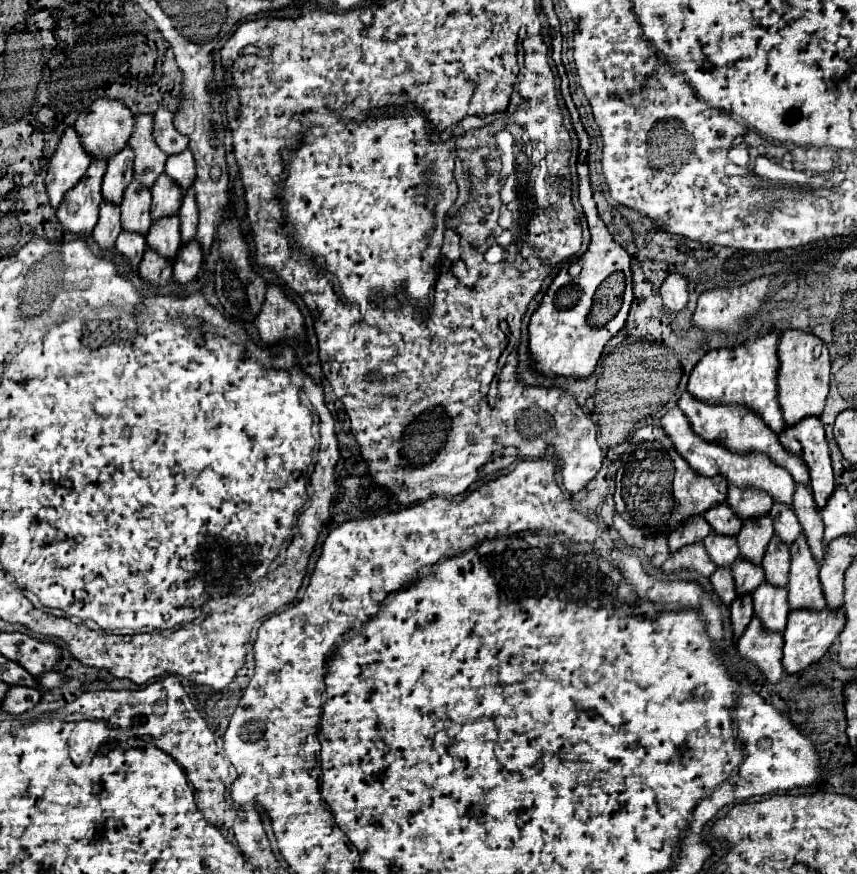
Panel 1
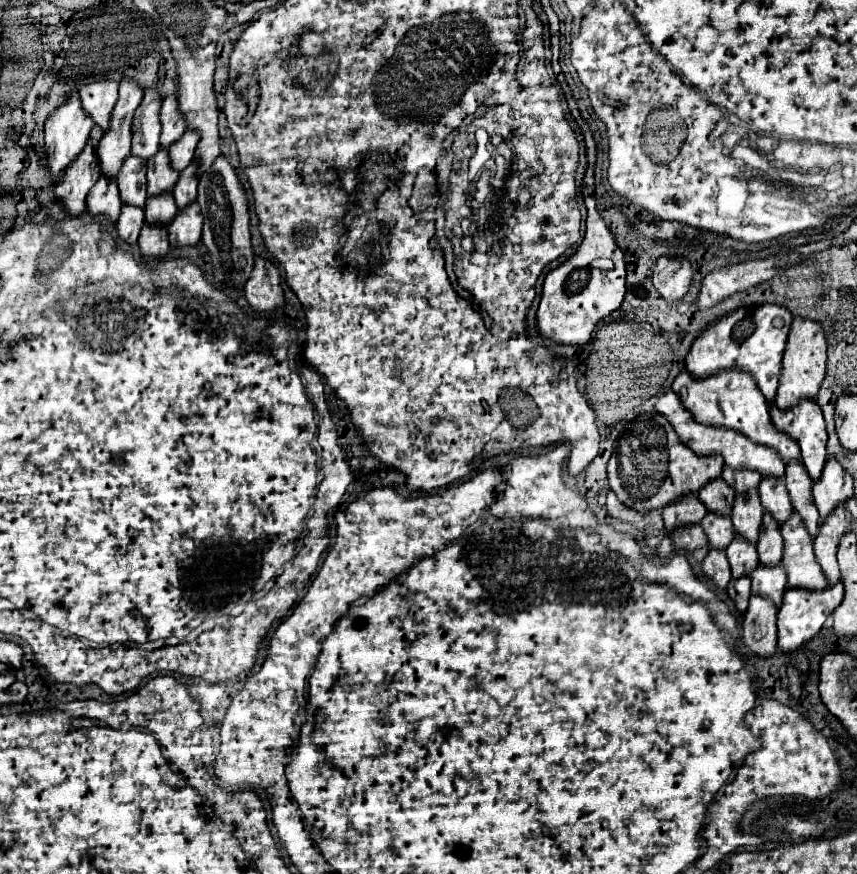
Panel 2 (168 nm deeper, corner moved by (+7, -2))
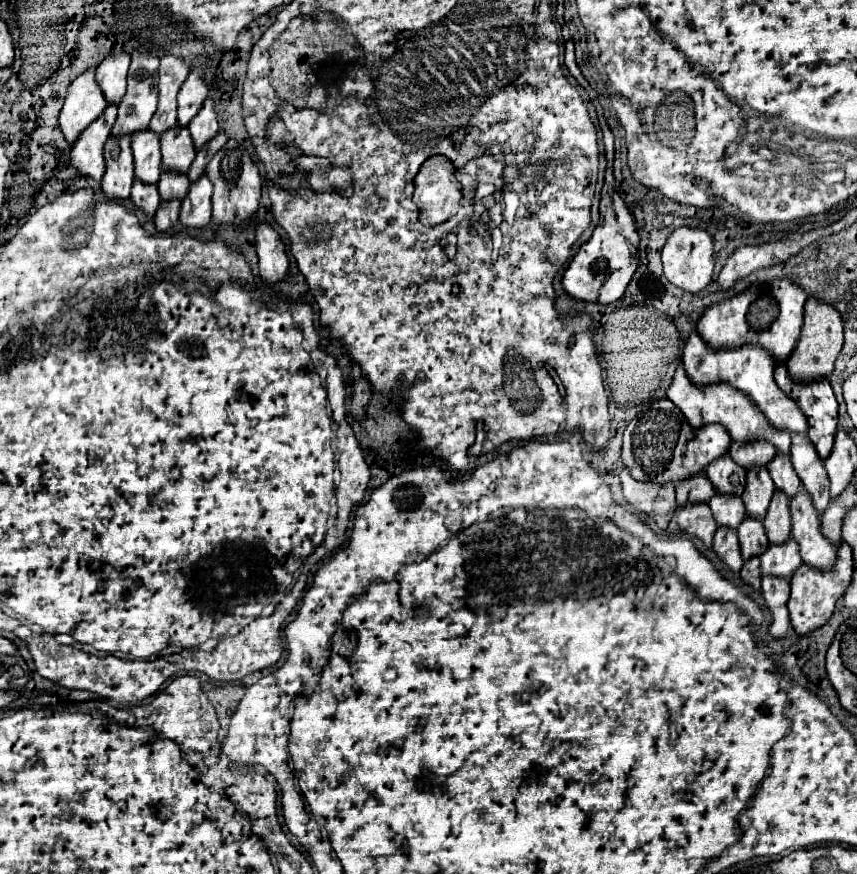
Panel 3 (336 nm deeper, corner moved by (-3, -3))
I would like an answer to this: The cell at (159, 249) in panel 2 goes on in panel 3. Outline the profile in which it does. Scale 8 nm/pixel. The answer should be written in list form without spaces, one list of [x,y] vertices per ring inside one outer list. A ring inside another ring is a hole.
[[[181,199],[161,201],[161,205],[159,205],[157,213],[155,213],[155,227],[159,231],[175,227],[177,221],[179,221],[179,207],[181,207]]]

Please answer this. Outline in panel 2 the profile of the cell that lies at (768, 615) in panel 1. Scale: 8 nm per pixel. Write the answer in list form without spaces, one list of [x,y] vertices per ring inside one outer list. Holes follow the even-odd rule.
[[[759,566],[751,574],[751,592],[771,600],[779,608],[785,594],[785,570],[781,570],[781,566],[777,566],[777,570],[765,570],[765,566]]]

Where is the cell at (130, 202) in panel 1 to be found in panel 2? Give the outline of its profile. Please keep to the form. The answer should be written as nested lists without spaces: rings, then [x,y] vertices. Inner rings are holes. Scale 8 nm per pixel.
[[[129,156],[125,160],[125,166],[121,168],[121,174],[117,176],[119,196],[121,196],[123,204],[145,208],[145,202],[147,202],[145,170],[147,170],[147,166],[139,158]]]

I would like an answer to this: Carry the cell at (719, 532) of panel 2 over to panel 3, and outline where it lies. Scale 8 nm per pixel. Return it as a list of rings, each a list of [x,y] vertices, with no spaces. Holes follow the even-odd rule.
[[[713,493],[713,497],[709,499],[709,507],[715,515],[717,525],[723,525],[723,527],[737,529],[745,517],[745,505],[737,495]]]

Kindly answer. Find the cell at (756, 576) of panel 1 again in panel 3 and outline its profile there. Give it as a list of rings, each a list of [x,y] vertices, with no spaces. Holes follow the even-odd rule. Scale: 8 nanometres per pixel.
[[[745,517],[743,523],[739,525],[737,533],[739,533],[739,545],[741,545],[743,559],[759,557],[769,545],[763,523],[755,517]]]

